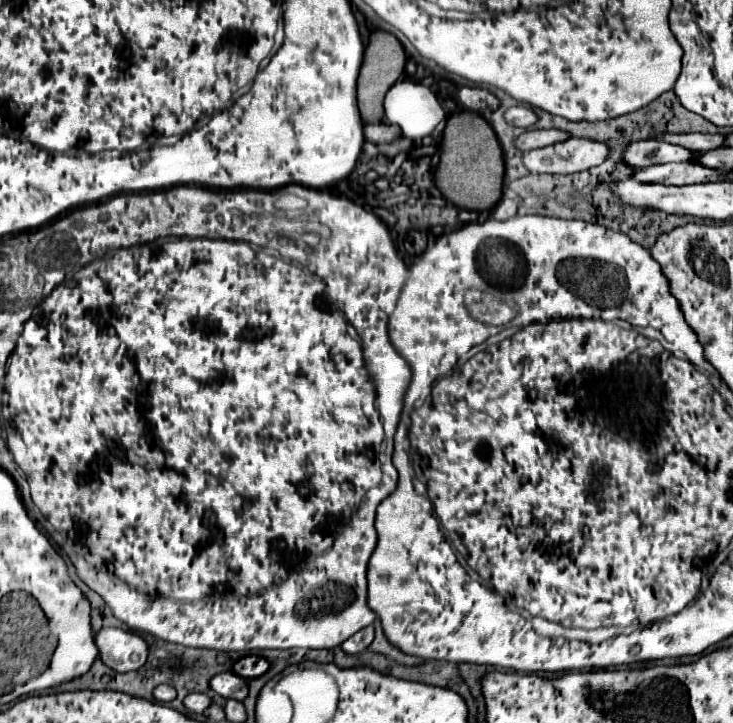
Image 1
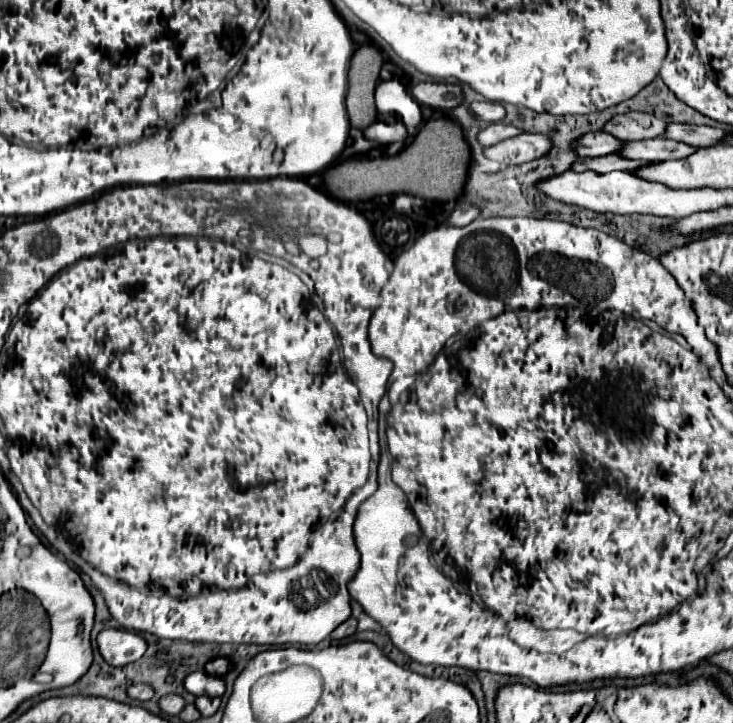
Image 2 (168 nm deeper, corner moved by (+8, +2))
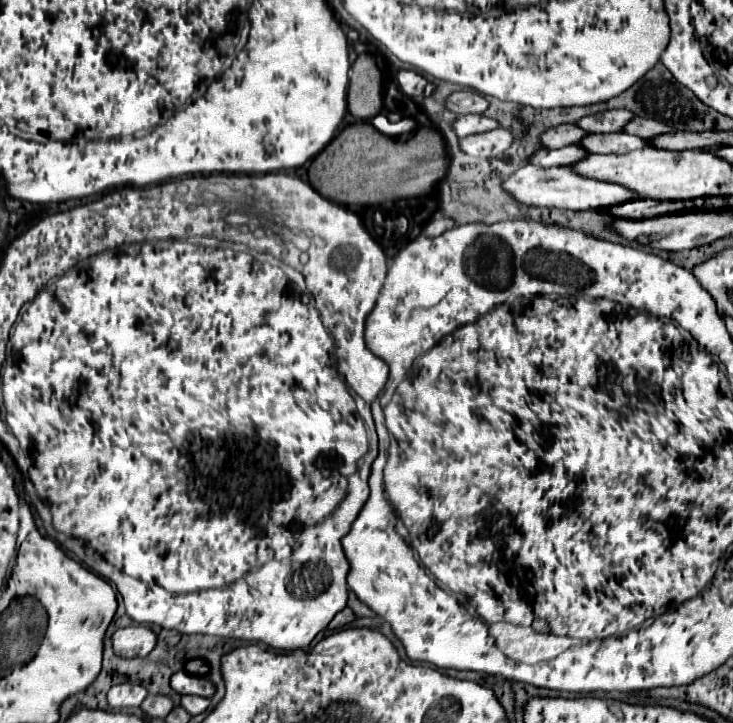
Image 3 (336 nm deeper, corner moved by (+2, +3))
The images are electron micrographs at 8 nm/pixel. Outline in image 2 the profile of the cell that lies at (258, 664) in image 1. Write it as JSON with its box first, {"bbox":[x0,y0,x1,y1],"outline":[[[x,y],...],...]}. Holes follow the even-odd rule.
{"bbox":[205,657,231,677],"outline":[[[215,657],[213,661],[209,661],[205,665],[205,671],[209,675],[217,675],[217,677],[225,677],[229,671],[231,671],[231,661],[225,659],[225,657]]]}

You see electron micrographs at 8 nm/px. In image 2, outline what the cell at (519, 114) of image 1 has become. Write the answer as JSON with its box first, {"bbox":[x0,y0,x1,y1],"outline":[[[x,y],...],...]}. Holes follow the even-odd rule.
{"bbox":[471,101,505,123],"outline":[[[483,101],[483,103],[471,103],[471,111],[487,123],[499,123],[505,119],[505,107],[501,103],[493,103],[493,101]]]}

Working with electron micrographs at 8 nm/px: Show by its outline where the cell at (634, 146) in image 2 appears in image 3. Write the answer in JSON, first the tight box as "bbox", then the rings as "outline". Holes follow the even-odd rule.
{"bbox":[579,132,647,154],"outline":[[[611,132],[611,134],[587,134],[583,142],[579,142],[585,152],[597,152],[597,154],[621,154],[631,152],[635,148],[647,148],[647,142],[623,132]]]}

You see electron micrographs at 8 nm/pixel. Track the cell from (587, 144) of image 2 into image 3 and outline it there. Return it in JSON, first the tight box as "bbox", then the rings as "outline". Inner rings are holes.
{"bbox":[539,124,587,148],"outline":[[[559,124],[559,126],[547,128],[539,136],[539,142],[545,148],[563,148],[563,146],[569,146],[569,144],[579,144],[585,134],[587,132],[579,130],[575,124]]]}

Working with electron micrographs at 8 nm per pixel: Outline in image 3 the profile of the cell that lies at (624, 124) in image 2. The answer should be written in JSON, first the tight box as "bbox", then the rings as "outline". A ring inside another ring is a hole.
{"bbox":[577,110,631,132],"outline":[[[605,110],[593,116],[585,116],[577,122],[577,126],[585,132],[621,132],[623,122],[631,120],[629,110]]]}

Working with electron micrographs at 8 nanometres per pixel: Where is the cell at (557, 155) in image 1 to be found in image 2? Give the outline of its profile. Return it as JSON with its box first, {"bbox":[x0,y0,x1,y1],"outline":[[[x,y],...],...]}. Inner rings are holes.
{"bbox":[485,133,553,165],"outline":[[[523,133],[515,139],[507,139],[505,143],[497,143],[493,147],[485,147],[485,155],[503,165],[521,165],[535,159],[545,157],[553,147],[549,135],[539,133]]]}

